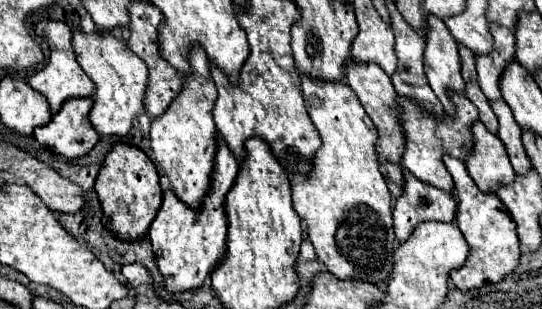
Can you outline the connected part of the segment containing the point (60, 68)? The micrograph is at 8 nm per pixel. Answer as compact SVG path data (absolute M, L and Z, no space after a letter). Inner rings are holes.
M47 20L47 22L39 22L35 26L35 32L39 36L47 36L49 46L53 46L53 48L51 48L49 64L43 70L39 70L35 76L29 78L29 86L47 98L47 102L51 106L51 114L57 114L61 110L63 102L69 100L69 98L87 98L87 96L91 96L93 90L95 90L95 84L89 80L89 76L83 72L83 68L79 66L79 62L75 58L75 50L71 46L73 34L71 34L69 26L65 22Z

